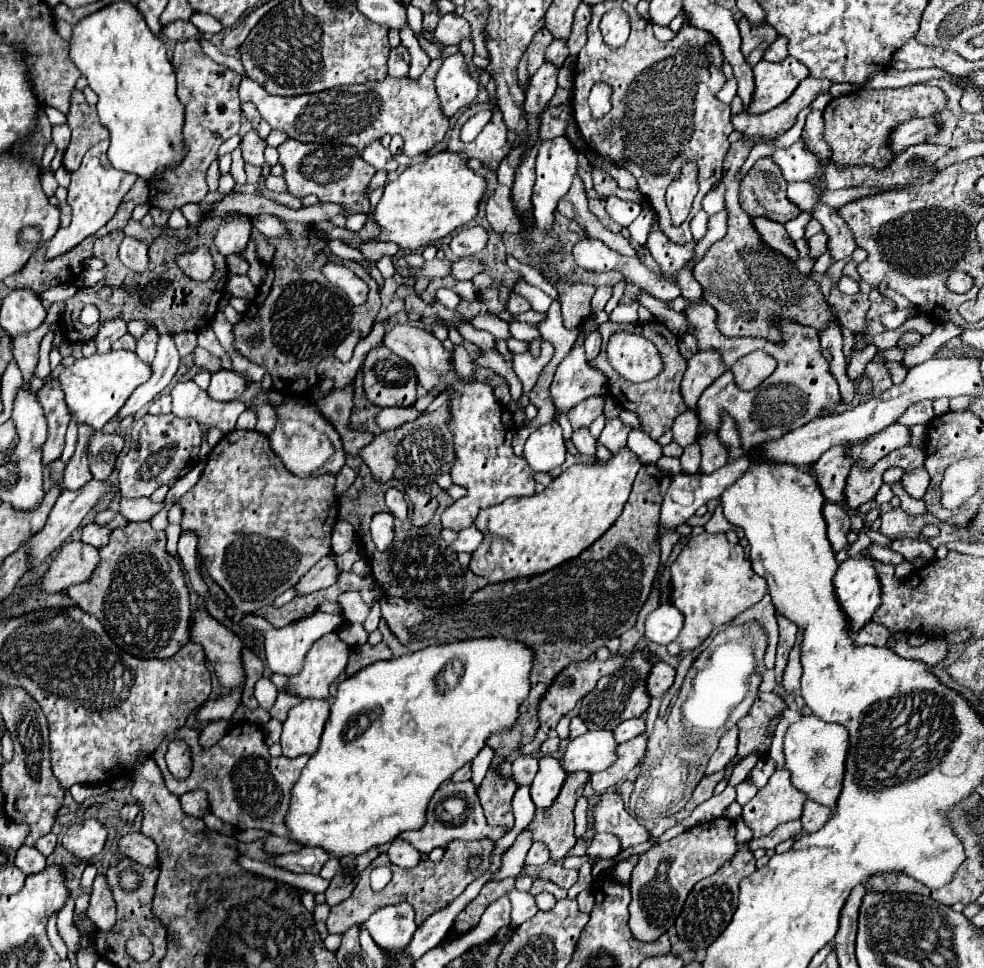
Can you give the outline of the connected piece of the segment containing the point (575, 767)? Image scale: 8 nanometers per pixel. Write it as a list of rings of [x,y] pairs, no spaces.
[[[587,731],[567,743],[559,763],[567,775],[577,771],[597,773],[613,763],[615,747],[617,743],[611,731]]]

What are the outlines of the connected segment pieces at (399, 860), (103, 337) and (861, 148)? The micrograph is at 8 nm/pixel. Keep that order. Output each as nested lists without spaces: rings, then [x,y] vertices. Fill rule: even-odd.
[[[395,839],[387,855],[392,864],[402,868],[415,867],[421,859],[421,853],[403,839]]]
[[[109,321],[109,323],[103,323],[97,337],[95,337],[95,343],[97,343],[97,351],[99,353],[105,353],[111,349],[111,343],[117,341],[121,335],[127,333],[127,325],[123,321]]]
[[[907,85],[901,89],[871,89],[871,91],[855,91],[831,99],[825,107],[825,141],[831,147],[833,161],[839,167],[853,165],[871,165],[881,171],[889,167],[889,163],[897,157],[889,147],[889,135],[897,125],[915,119],[915,117],[931,117],[945,109],[945,95],[937,87],[929,85]]]

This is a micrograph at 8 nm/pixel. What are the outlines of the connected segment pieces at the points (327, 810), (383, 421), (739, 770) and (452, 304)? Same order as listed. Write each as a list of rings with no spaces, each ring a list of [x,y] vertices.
[[[471,639],[465,643],[451,643],[445,647],[427,647],[413,655],[405,655],[391,661],[377,661],[357,671],[349,679],[341,681],[337,687],[335,703],[331,705],[331,715],[325,723],[321,745],[311,755],[311,759],[301,771],[301,777],[291,789],[291,803],[285,815],[289,841],[299,843],[301,847],[321,847],[331,857],[341,859],[345,855],[361,855],[371,847],[379,847],[383,843],[393,841],[403,831],[419,829],[421,825],[425,825],[425,809],[435,789],[465,763],[473,761],[473,757],[481,751],[481,747],[485,745],[487,737],[493,735],[493,731],[505,731],[505,727],[511,727],[513,719],[517,719],[517,707],[521,705],[521,699],[525,699],[525,695],[529,693],[529,655],[533,655],[533,651],[529,651],[529,647],[523,643],[505,643],[505,639]]]
[[[389,407],[389,409],[381,409],[377,415],[375,415],[375,423],[379,425],[381,431],[391,431],[391,429],[397,429],[409,421],[415,421],[417,417],[425,414],[425,411],[419,412],[415,407]]]
[[[752,753],[748,757],[746,757],[743,761],[738,763],[733,769],[732,775],[728,780],[728,784],[731,786],[737,786],[739,783],[744,781],[749,774],[749,772],[753,769],[755,764],[759,759],[758,753]]]
[[[439,289],[437,291],[437,301],[441,301],[443,305],[447,305],[449,309],[455,309],[459,305],[461,297],[455,291],[451,291],[451,289]]]

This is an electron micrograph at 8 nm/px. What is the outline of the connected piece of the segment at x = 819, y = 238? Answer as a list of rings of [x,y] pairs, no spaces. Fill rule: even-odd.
[[[817,233],[817,235],[813,235],[811,239],[809,239],[809,247],[811,247],[811,257],[819,257],[819,255],[823,255],[825,253],[825,249],[827,249],[827,237],[825,237],[825,233]]]

